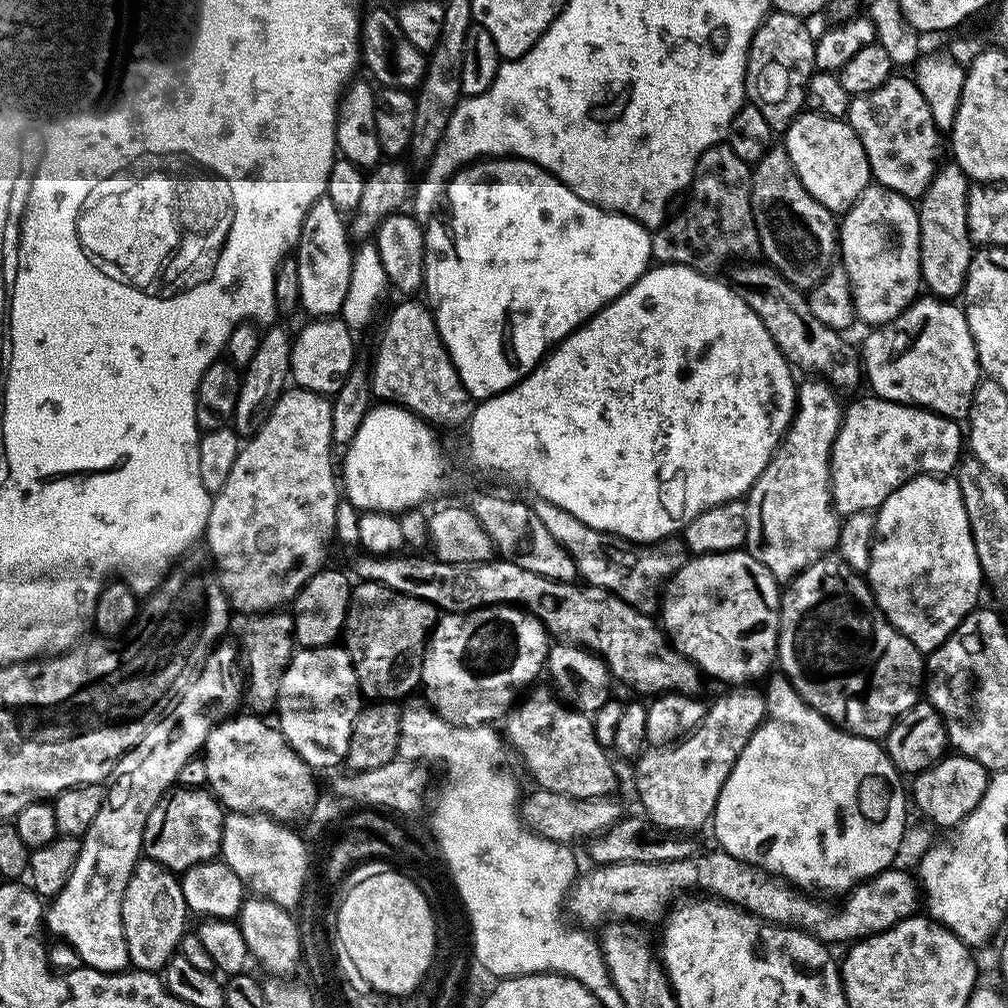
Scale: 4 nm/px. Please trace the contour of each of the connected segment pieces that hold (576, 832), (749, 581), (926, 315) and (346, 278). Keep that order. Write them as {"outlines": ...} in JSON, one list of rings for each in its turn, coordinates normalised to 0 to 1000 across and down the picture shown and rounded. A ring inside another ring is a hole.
{"outlines":[[[[532,782],[521,789],[515,799],[516,813],[521,821],[525,821],[532,829],[542,831],[546,835],[554,835],[564,839],[570,833],[582,835],[588,829],[597,829],[617,812],[615,798],[607,790],[593,792],[565,792],[562,788],[550,788],[550,784]]],[[[741,546],[713,548],[712,550],[704,550],[703,552],[688,551],[686,554],[680,556],[675,564],[671,566],[671,570],[664,573],[660,578],[657,584],[657,598],[653,603],[653,611],[657,616],[659,630],[663,632],[667,642],[672,643],[682,655],[688,656],[691,663],[694,664],[699,672],[707,671],[710,675],[719,675],[722,681],[738,681],[743,677],[750,677],[753,671],[755,673],[761,672],[764,667],[762,662],[765,659],[767,662],[771,658],[770,642],[772,641],[772,633],[774,632],[775,590],[775,580],[766,572],[764,565],[760,565],[760,562],[756,562],[756,558],[752,558],[752,554],[748,554]]],[[[924,292],[905,299],[883,319],[866,324],[855,341],[855,373],[876,397],[908,401],[952,419],[962,407],[974,370],[955,305]]],[[[322,192],[308,204],[300,220],[298,241],[292,247],[292,257],[296,268],[297,305],[303,306],[310,315],[329,315],[337,311],[347,288],[347,268],[351,244],[347,239],[347,226],[340,218],[338,207],[327,200]]]]}

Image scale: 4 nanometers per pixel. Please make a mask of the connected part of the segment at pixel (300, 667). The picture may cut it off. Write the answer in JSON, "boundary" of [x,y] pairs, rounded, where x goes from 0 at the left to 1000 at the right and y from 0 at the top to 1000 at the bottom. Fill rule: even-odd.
{"boundary":[[[340,641],[319,643],[298,643],[291,646],[290,656],[278,674],[273,705],[278,706],[276,721],[284,736],[312,764],[333,762],[345,752],[345,737],[351,724],[351,712],[359,701],[357,682],[353,676],[353,666],[345,644]]]}

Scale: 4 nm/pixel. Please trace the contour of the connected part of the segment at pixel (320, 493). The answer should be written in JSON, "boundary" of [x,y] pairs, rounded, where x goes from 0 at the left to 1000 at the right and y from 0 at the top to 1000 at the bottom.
{"boundary":[[[293,383],[287,384],[276,395],[272,407],[268,407],[268,415],[239,443],[236,454],[232,457],[232,466],[228,466],[228,471],[224,473],[224,482],[220,482],[218,488],[210,492],[210,501],[208,502],[208,514],[204,518],[204,526],[201,535],[206,536],[206,548],[209,559],[212,561],[212,566],[218,573],[218,580],[224,589],[227,600],[238,607],[245,609],[257,609],[259,607],[273,607],[289,600],[294,591],[304,581],[306,577],[318,564],[322,563],[321,555],[325,552],[325,535],[330,535],[330,524],[332,522],[332,507],[339,495],[339,484],[335,479],[335,464],[329,461],[329,448],[331,441],[329,432],[327,431],[327,407],[329,398],[324,393],[316,393],[313,389],[309,389],[303,385]]]}

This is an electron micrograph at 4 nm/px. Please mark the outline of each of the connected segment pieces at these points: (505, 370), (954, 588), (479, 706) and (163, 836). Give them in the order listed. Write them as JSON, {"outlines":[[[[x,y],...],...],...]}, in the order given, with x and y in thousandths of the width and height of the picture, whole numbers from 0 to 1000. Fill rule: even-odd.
{"outlines":[[[[481,157],[457,167],[444,180],[442,197],[438,208],[434,209],[421,228],[421,284],[423,295],[432,314],[440,346],[446,351],[450,363],[456,372],[456,378],[462,383],[469,398],[482,397],[509,385],[514,378],[525,373],[532,362],[566,329],[584,315],[596,310],[609,296],[613,296],[625,283],[633,280],[637,272],[643,269],[647,257],[647,230],[637,225],[632,218],[626,218],[615,210],[605,210],[594,206],[583,198],[573,196],[565,185],[562,185],[552,175],[547,175],[540,167],[527,163],[524,159],[511,157]]],[[[940,470],[936,472],[908,472],[906,476],[900,476],[895,482],[891,482],[891,486],[887,486],[887,490],[883,490],[883,494],[879,494],[879,498],[875,498],[875,502],[869,505],[867,511],[869,513],[869,532],[865,535],[863,562],[859,568],[861,581],[869,591],[869,600],[877,606],[877,612],[913,648],[923,648],[928,643],[935,642],[940,630],[959,613],[965,603],[969,602],[971,595],[968,594],[972,591],[972,583],[974,587],[974,572],[970,562],[970,550],[966,546],[966,534],[962,530],[962,518],[958,514],[958,502],[954,502],[954,486],[950,486],[950,478]]],[[[493,601],[475,603],[469,607],[438,610],[421,644],[420,689],[429,703],[442,716],[456,718],[460,722],[471,722],[474,718],[488,718],[495,715],[509,701],[510,695],[529,678],[527,675],[535,667],[537,670],[544,654],[545,642],[546,632],[540,626],[540,622],[518,603]]],[[[172,781],[163,787],[157,800],[149,804],[143,820],[142,848],[174,867],[218,849],[224,806],[209,785]]]]}

